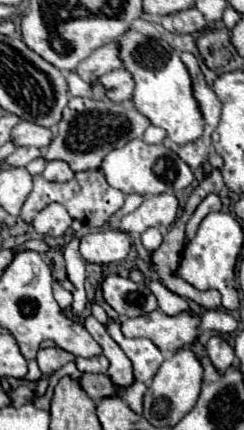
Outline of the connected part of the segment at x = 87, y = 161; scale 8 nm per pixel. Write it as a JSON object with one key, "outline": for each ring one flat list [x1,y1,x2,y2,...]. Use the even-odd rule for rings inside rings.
{"outline":[[70,98,64,108,62,120,58,124,58,136,46,148,46,160,64,160,74,172,100,168,104,156,116,148,122,148,134,138,142,138,150,122,130,104,116,104,112,100,100,98]]}

